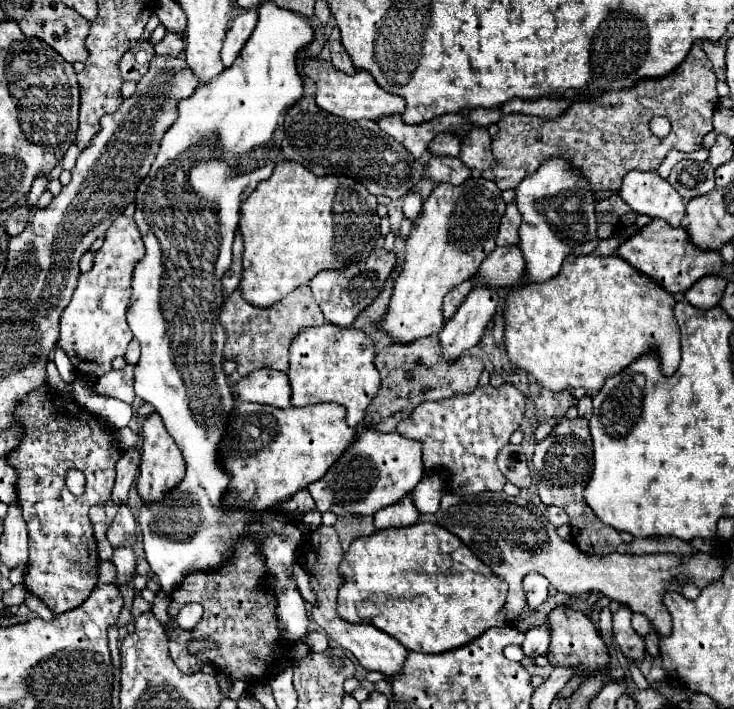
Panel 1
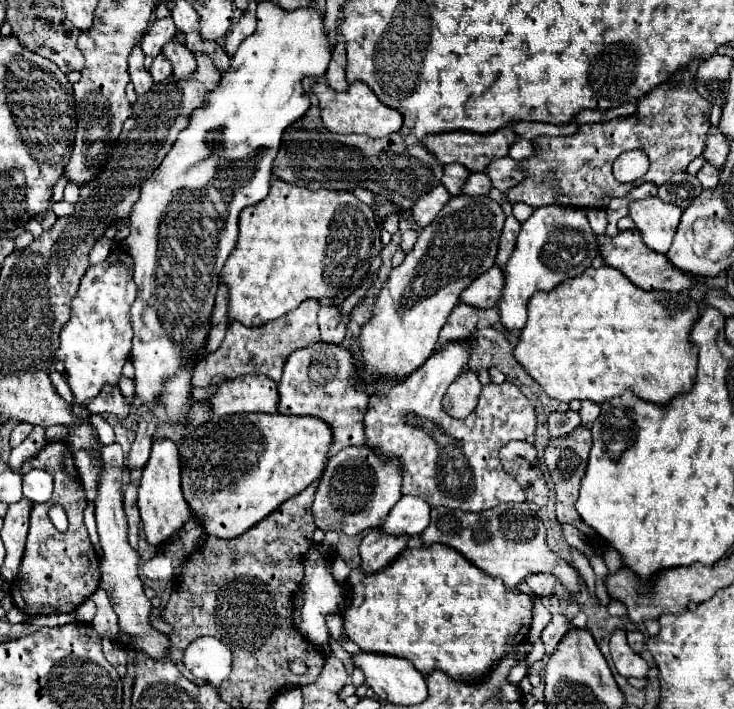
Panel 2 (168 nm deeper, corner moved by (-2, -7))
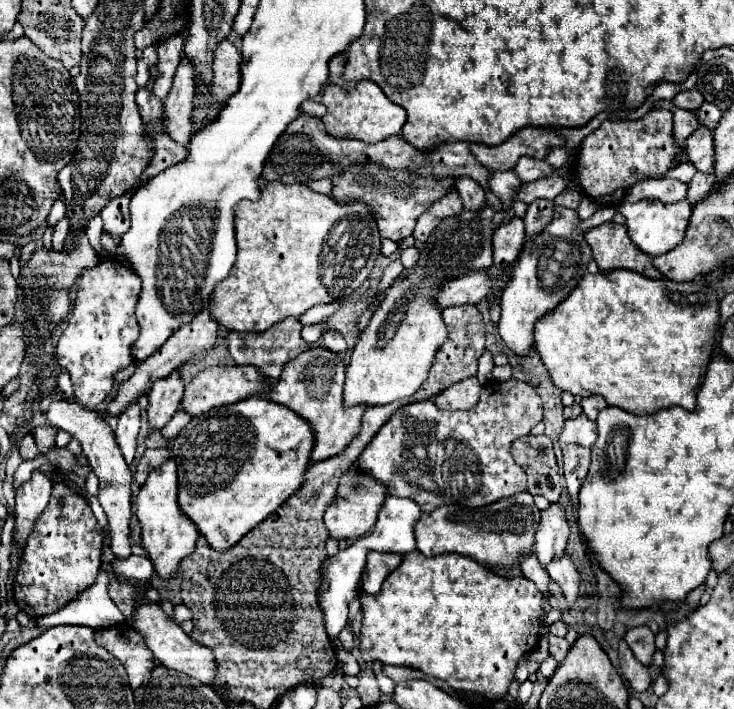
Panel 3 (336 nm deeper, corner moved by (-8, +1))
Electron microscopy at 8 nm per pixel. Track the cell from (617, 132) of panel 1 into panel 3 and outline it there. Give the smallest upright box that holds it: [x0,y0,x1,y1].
[574,110,676,206]

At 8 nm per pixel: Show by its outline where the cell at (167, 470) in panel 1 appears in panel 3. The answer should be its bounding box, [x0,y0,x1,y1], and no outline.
[136,458,198,580]

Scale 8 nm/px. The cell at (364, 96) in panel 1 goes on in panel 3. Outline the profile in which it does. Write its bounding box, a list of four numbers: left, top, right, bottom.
[320,80,406,144]

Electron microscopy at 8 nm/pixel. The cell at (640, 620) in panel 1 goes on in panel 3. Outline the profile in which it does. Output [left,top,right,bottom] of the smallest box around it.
[624,626,656,666]

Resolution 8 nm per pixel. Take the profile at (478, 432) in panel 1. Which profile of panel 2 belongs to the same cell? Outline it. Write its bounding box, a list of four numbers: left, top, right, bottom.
[366,336,536,512]

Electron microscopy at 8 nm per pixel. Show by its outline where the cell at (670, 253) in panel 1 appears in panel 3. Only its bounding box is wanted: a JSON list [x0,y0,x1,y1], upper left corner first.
[584,222,662,278]

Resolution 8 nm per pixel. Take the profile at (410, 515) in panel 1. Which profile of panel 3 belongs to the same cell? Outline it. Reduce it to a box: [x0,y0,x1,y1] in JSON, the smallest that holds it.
[362,552,402,594]

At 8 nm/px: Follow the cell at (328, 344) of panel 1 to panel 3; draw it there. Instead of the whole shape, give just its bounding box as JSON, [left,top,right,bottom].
[268,348,364,464]

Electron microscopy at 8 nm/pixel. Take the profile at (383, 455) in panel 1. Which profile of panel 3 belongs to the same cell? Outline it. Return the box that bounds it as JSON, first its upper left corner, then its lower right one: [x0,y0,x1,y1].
[324,466,386,540]

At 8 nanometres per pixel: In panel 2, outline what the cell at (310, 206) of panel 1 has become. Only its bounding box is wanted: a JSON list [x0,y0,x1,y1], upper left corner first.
[222,178,382,326]

